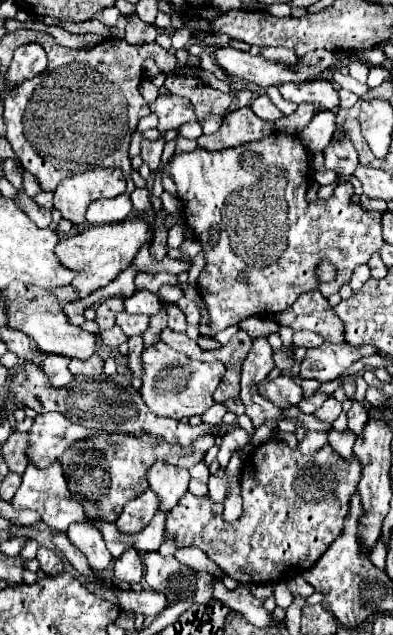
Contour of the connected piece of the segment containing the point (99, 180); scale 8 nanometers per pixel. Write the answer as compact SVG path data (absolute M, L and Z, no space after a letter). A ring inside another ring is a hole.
M98 168L76 174L64 180L54 192L54 208L62 212L62 218L84 224L84 212L92 200L108 198L110 192L124 192L126 180L120 168Z

